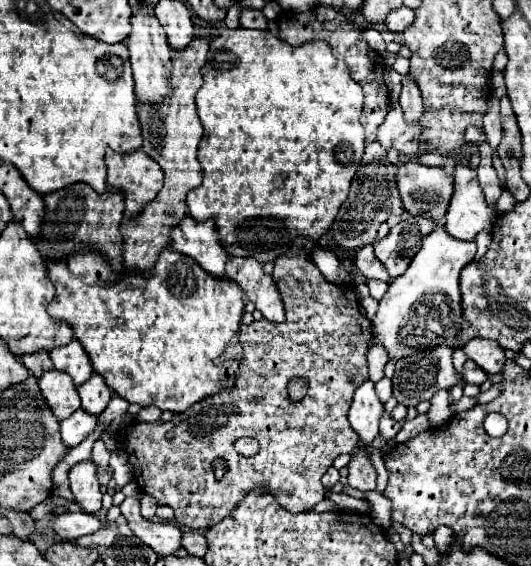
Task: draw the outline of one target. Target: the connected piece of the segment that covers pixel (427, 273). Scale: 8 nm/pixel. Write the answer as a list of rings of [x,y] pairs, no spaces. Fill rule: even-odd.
[[[437,226],[423,240],[421,250],[413,256],[405,274],[401,274],[399,278],[395,278],[389,284],[389,290],[381,298],[379,308],[371,320],[377,340],[385,346],[391,360],[397,362],[409,354],[415,354],[417,350],[429,350],[429,348],[437,348],[441,344],[457,346],[457,332],[461,330],[461,322],[463,322],[459,274],[469,262],[473,262],[475,252],[477,252],[475,242],[457,242],[455,238],[449,238],[449,234],[445,234],[443,226]],[[437,292],[441,292],[449,298],[449,306],[453,306],[453,310],[447,316],[447,320],[443,320],[445,324],[425,326],[425,318],[421,320],[421,316],[417,316],[417,312],[413,312],[413,306],[417,306],[417,298],[421,298],[421,294],[437,294]]]

